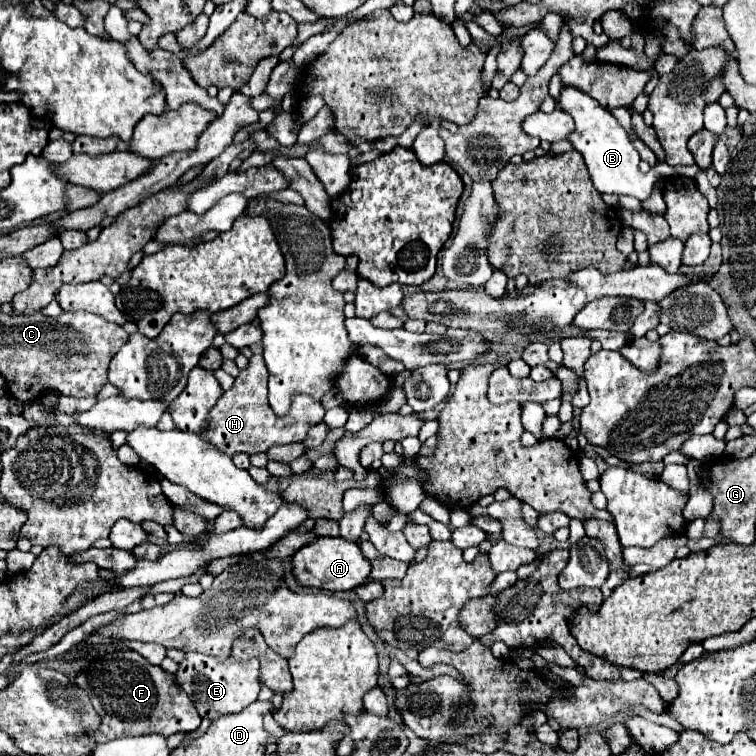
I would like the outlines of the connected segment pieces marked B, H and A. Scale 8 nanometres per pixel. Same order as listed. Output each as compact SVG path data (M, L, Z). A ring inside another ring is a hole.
M563 88L561 98L559 98L559 108L565 110L567 114L573 116L575 120L575 132L569 136L571 144L575 146L577 152L583 154L589 176L593 180L593 186L599 192L609 192L609 194L619 194L619 196L635 196L639 202L645 202L651 192L653 184L663 176L684 176L693 178L695 174L702 171L696 164L692 166L670 166L665 162L658 162L649 172L643 173L639 170L639 152L629 140L625 128L611 116L609 110L601 108L589 94L577 90L577 88Z
M253 356L249 360L249 366L243 368L235 378L235 384L227 392L223 392L223 396L213 406L209 428L201 436L229 456L237 452L257 454L267 452L271 446L303 442L307 430L319 424L325 416L321 402L315 402L309 396L297 396L297 404L293 404L291 414L277 416L267 404L267 376L269 374L263 356Z
M341 536L337 538L317 538L315 542L303 546L293 556L293 572L297 580L305 586L315 586L323 590L351 590L369 580L371 574L371 562L363 556L357 542L349 542Z

